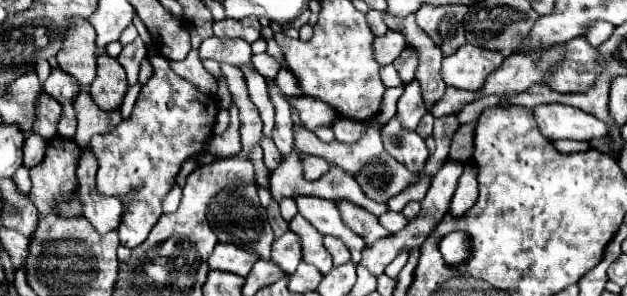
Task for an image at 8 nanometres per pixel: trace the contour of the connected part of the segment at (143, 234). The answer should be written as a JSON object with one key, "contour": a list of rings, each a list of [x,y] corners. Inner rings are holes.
{"contour":[[[151,52],[147,60],[153,66],[153,74],[141,88],[131,118],[127,122],[123,120],[113,132],[93,136],[89,142],[99,162],[95,190],[119,198],[125,196],[127,190],[137,190],[129,214],[125,212],[119,224],[119,240],[125,248],[135,248],[147,238],[149,230],[163,214],[161,202],[173,188],[173,178],[187,158],[203,152],[219,110],[215,96],[201,92],[195,84],[177,76],[167,58]]]}

